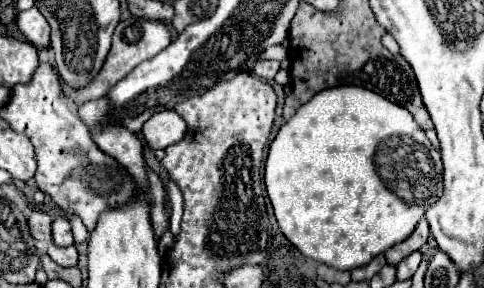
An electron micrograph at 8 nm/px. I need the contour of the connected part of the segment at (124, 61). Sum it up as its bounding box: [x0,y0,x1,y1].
[62,18,170,106]

